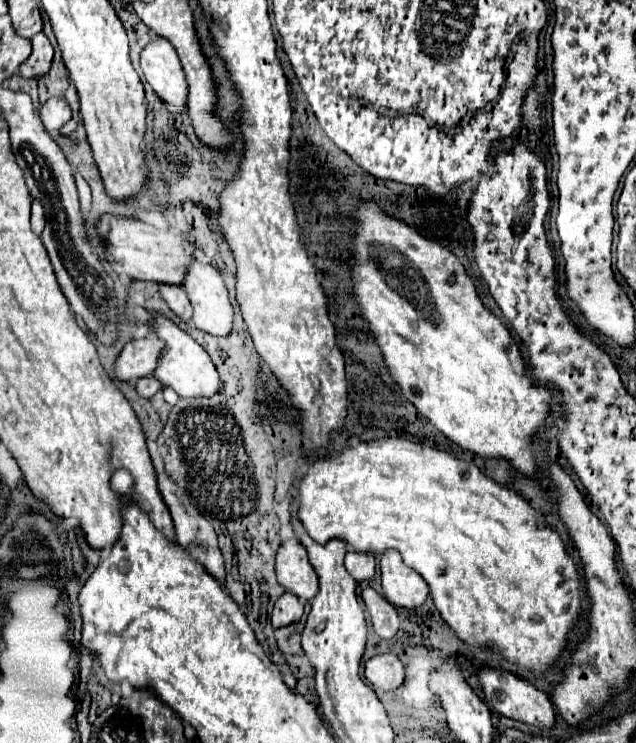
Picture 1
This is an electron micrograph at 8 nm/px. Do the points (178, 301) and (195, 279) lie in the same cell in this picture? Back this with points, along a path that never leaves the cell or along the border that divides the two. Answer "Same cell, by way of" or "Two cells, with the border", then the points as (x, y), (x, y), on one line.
Two cells, with the border (181, 287), (183, 287), (184, 292), (186, 292), (186, 294), (188, 295), (188, 298), (191, 302), (191, 307), (193, 308), (193, 325)

